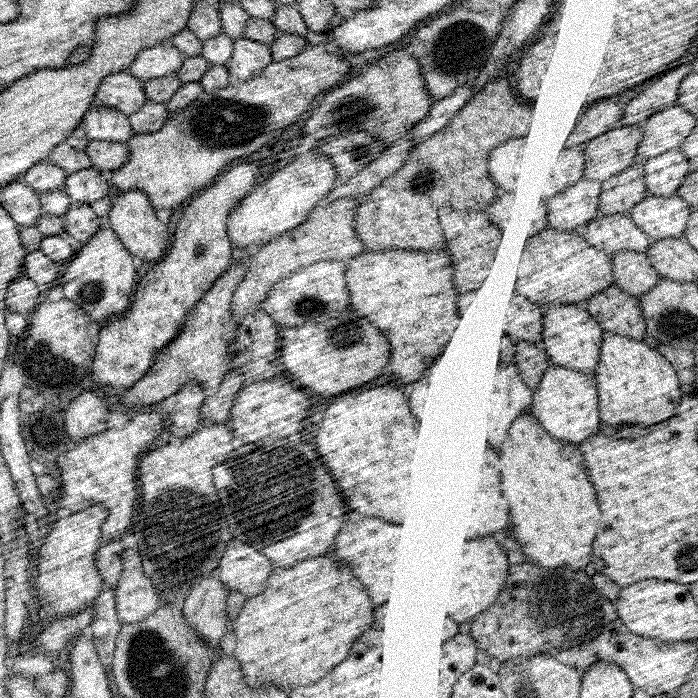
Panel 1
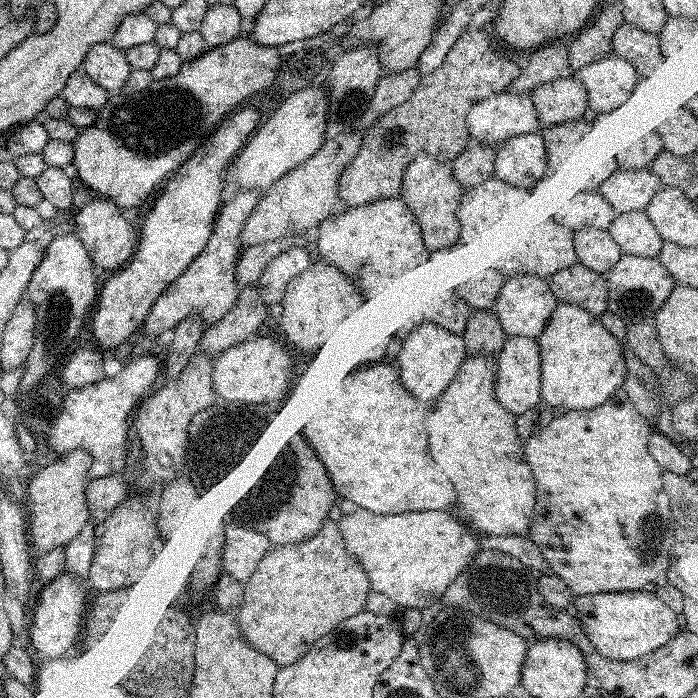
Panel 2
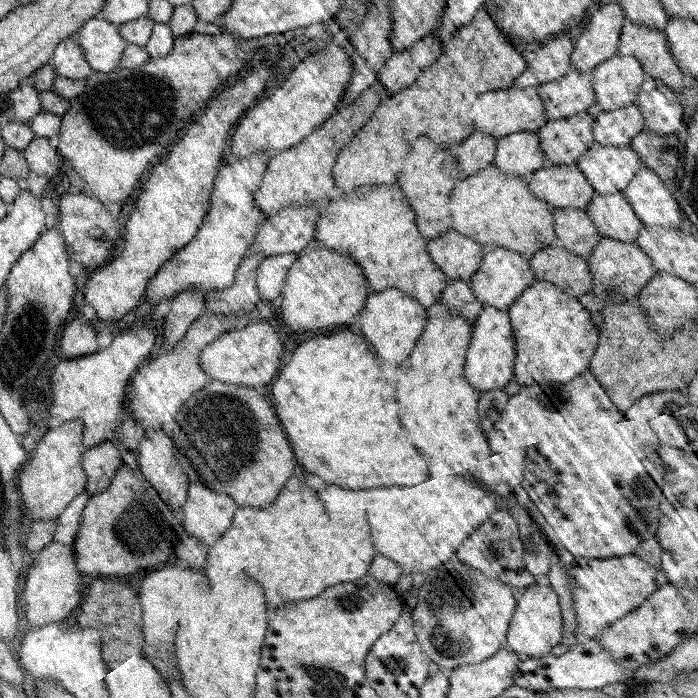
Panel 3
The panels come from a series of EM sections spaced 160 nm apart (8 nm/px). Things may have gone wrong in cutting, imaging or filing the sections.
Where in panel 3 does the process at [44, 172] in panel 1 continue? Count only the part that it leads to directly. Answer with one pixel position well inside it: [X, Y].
[23, 104]

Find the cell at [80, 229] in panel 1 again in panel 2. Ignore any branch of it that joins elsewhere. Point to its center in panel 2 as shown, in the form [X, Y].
[54, 183]

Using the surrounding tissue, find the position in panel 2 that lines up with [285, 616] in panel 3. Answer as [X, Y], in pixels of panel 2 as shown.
[300, 659]

